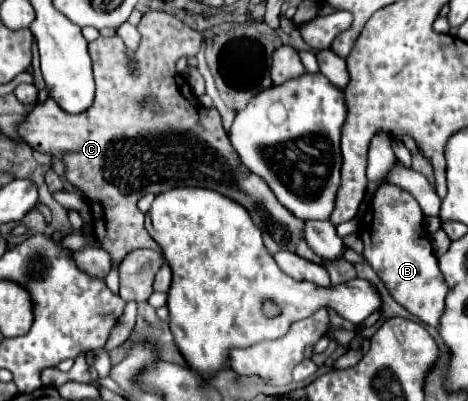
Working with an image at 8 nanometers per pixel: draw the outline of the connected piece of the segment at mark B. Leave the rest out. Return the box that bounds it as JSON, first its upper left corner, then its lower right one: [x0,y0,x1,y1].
[360,185,448,326]

